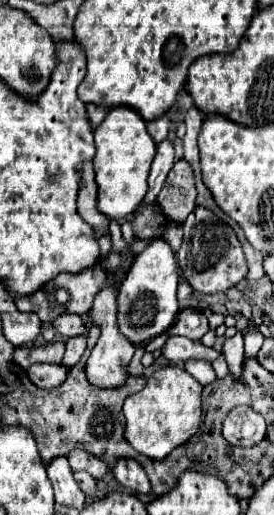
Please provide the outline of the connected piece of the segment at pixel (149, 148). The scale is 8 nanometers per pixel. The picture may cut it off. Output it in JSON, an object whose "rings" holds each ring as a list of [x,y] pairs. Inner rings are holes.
{"rings":[[[113,107],[105,121],[93,131],[95,135],[95,181],[99,187],[97,197],[97,209],[107,219],[119,219],[133,213],[145,191],[147,191],[147,177],[149,169],[155,157],[155,143],[151,135],[147,133],[147,123],[141,119],[141,115],[129,107]]]}

